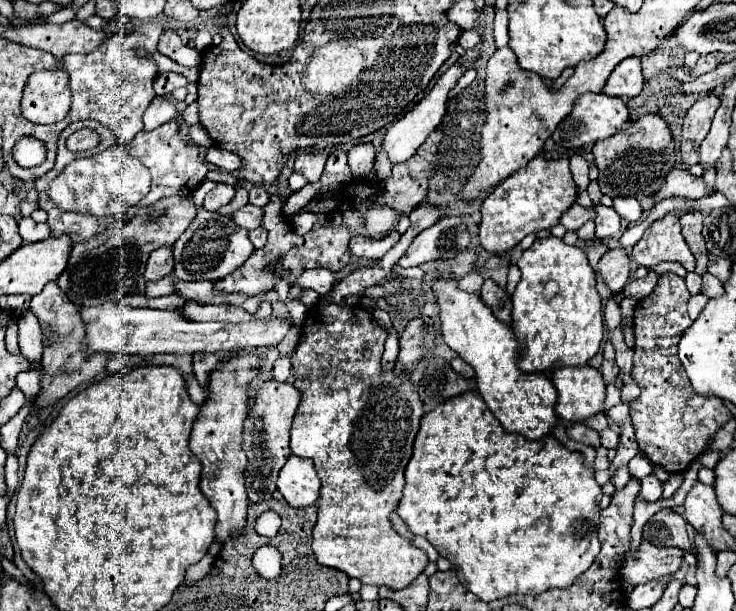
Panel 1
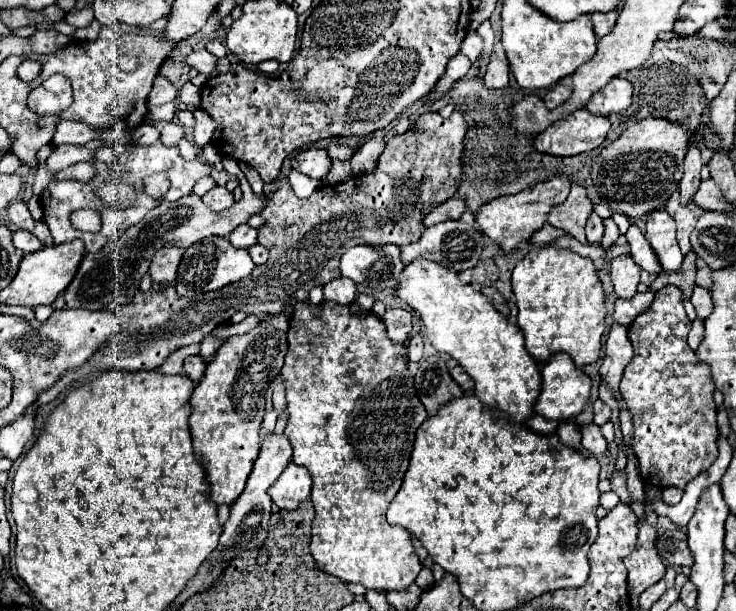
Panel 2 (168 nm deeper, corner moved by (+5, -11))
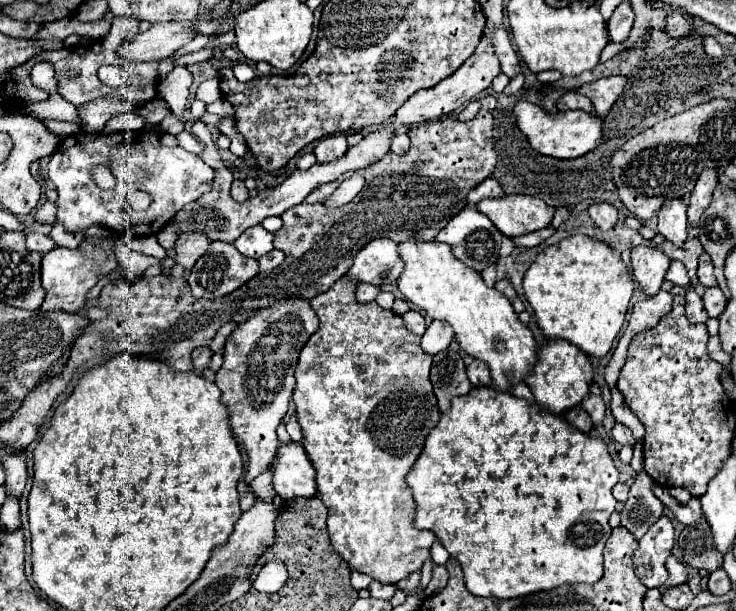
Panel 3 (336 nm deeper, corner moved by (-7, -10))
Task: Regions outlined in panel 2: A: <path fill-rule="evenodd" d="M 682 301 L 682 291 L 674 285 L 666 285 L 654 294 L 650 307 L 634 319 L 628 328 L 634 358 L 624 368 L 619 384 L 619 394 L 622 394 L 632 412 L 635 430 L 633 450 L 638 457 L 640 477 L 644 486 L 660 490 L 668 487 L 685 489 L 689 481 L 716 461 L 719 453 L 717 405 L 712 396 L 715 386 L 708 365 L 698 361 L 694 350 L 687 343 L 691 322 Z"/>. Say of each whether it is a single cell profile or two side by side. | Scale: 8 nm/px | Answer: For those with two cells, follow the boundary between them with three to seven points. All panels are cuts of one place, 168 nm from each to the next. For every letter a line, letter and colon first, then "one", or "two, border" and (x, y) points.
A: one

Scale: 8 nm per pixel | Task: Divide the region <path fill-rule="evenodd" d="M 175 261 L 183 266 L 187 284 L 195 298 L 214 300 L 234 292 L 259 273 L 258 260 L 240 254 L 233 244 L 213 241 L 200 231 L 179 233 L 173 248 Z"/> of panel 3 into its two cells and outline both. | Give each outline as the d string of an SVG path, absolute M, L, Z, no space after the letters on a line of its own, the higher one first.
M200 231L179 233L173 248L176 251L176 263L183 266L185 273L188 274L196 261L205 254L212 241L207 234Z
M212 241L205 254L196 261L185 278L195 298L214 300L240 289L257 273L259 273L258 260L240 254L233 244Z

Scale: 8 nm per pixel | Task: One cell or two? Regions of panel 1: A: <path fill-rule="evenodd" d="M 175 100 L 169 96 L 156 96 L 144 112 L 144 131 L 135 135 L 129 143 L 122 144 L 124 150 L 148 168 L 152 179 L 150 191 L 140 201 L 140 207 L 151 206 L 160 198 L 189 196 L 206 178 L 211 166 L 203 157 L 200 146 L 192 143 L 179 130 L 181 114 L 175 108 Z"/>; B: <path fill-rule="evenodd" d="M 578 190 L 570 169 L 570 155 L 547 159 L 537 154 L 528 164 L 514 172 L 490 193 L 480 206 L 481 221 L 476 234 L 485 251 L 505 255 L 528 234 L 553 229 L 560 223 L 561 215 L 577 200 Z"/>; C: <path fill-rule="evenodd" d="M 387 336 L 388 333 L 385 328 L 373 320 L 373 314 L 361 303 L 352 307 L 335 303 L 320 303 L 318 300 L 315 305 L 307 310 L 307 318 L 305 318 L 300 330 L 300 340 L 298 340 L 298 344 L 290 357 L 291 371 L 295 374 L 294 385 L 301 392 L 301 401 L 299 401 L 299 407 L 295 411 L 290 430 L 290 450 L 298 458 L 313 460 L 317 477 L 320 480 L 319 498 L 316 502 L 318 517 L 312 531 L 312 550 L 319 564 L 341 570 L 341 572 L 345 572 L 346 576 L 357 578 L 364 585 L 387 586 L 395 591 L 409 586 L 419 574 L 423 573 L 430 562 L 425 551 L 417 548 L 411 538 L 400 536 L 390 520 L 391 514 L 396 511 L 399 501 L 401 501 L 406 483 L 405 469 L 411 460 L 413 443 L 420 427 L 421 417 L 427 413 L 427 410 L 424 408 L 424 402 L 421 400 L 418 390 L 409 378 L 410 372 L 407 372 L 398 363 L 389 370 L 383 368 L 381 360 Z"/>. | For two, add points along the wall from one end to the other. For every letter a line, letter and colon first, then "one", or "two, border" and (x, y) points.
A: two, border (178, 120), (173, 119), (162, 123), (156, 128), (144, 131)
B: one
C: one

